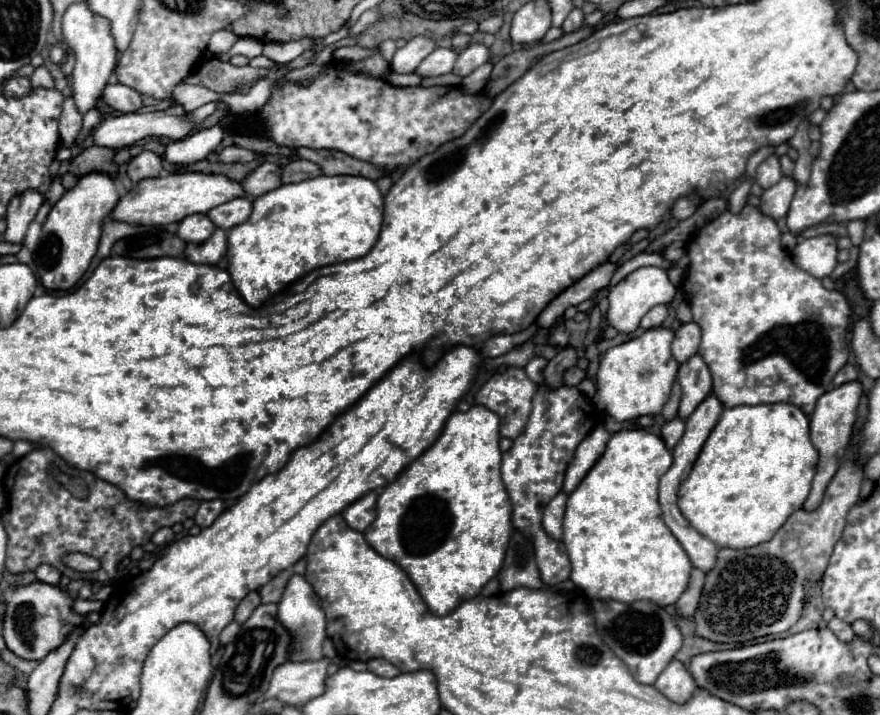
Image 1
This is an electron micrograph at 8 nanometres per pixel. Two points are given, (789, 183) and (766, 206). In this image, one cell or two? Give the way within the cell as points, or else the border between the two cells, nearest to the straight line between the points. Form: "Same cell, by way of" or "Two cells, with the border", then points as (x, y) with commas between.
Same cell, by way of (768, 198)

